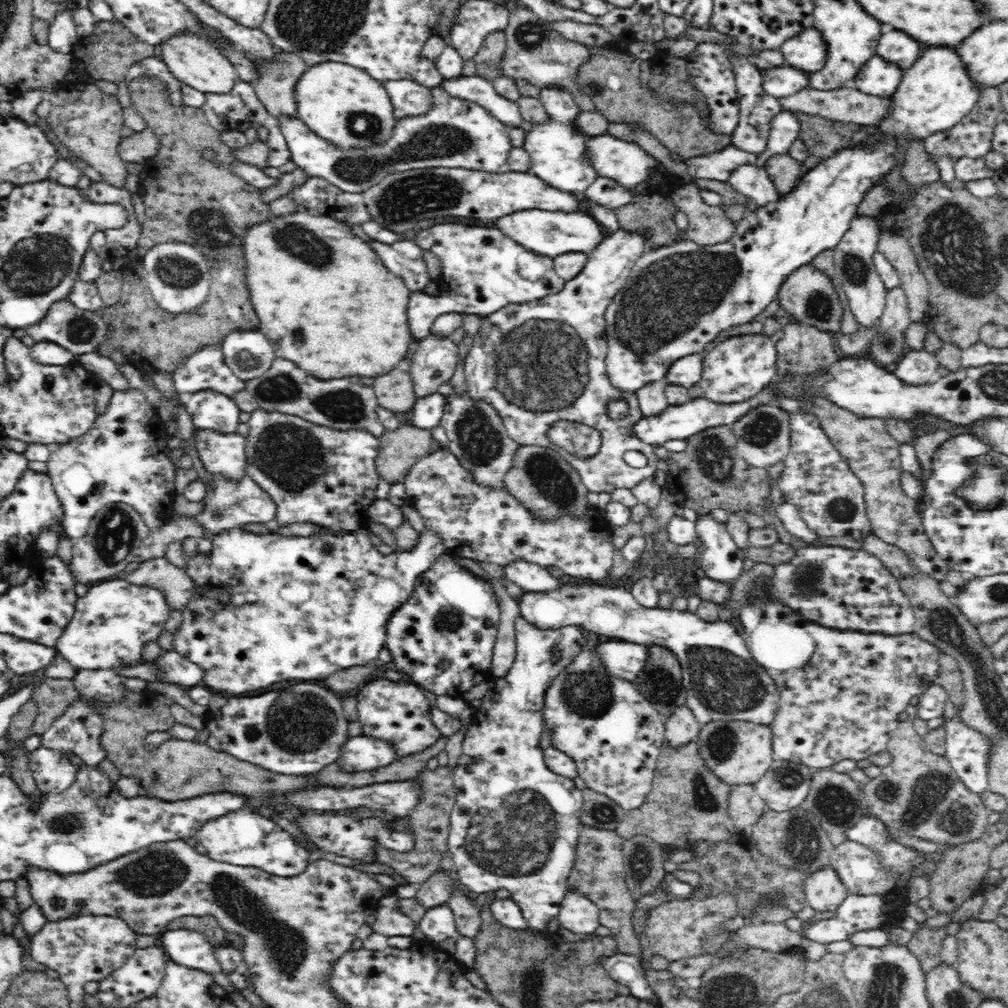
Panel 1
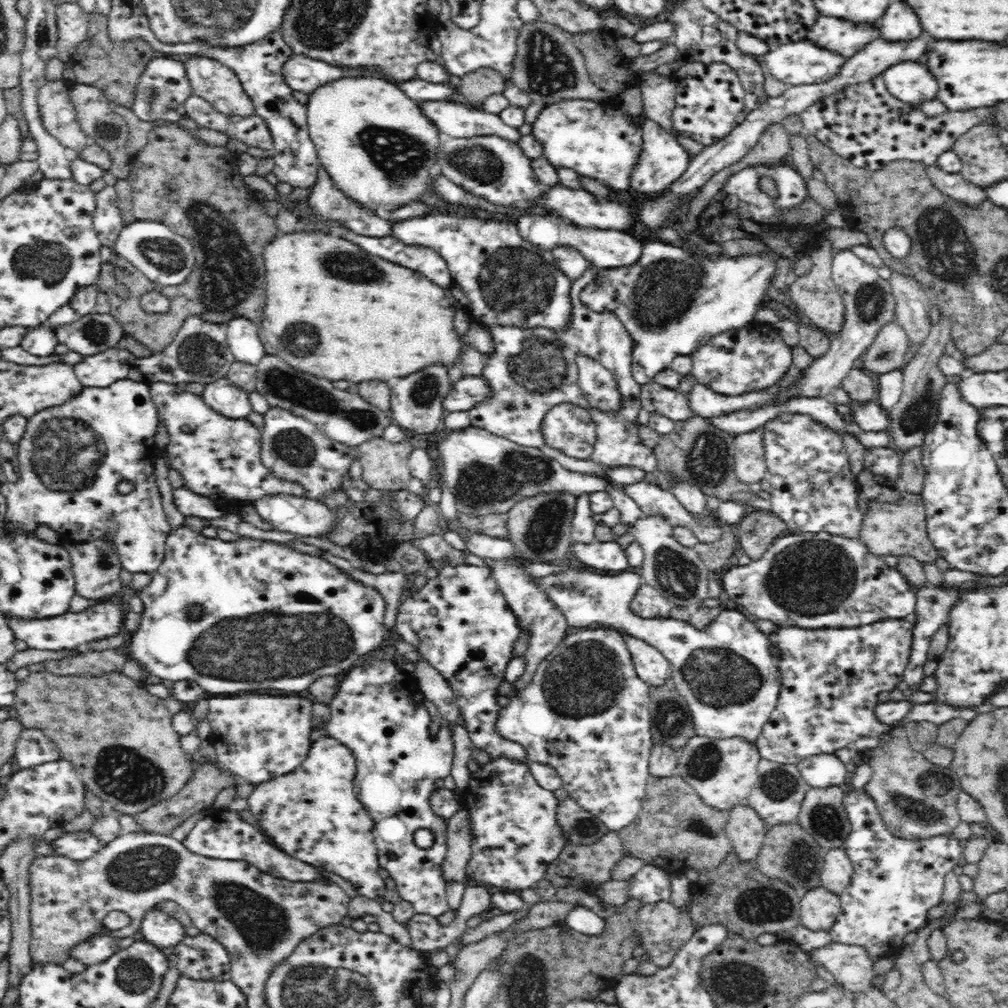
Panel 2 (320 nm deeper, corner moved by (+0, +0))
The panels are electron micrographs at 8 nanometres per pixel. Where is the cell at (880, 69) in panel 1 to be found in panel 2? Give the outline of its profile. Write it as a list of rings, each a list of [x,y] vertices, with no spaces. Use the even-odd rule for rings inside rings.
[[[903,62],[887,68],[881,77],[892,96],[918,106],[929,101],[938,89],[935,76],[918,62]]]

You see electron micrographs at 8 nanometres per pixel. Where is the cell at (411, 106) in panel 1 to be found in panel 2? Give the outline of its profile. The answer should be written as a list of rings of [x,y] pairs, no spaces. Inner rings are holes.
[[[459,99],[421,102],[421,109],[440,133],[450,134],[454,138],[499,135],[500,138],[517,143],[522,136],[518,128],[508,126],[500,115],[472,108]]]

